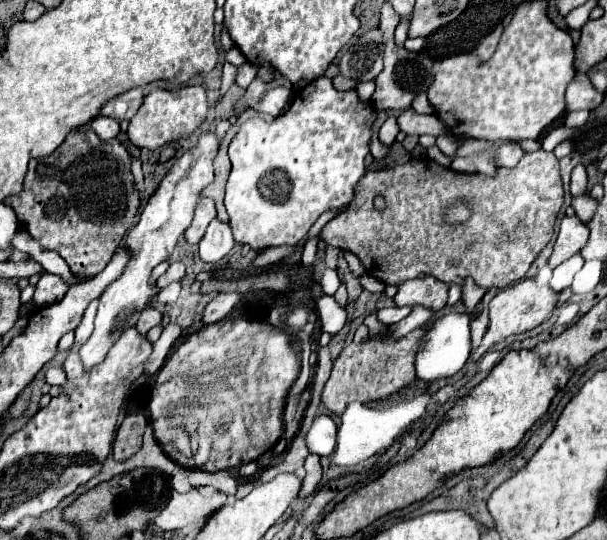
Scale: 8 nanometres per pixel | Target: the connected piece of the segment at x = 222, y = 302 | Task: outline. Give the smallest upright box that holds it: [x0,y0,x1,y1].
[202,293,240,325]

